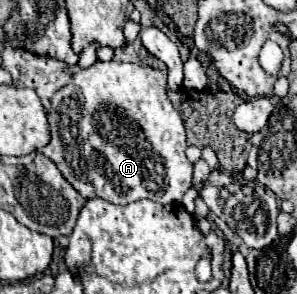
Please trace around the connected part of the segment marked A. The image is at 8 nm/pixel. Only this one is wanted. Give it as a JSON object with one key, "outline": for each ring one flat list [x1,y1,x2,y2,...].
{"outline":[[94,62,90,68,80,70,76,74,70,76,70,82,60,88,54,96,52,96,52,110,48,112,48,124,50,124,50,134,52,140,48,142,48,146,40,148,38,152,42,152,44,156,48,156,52,162,56,162,56,166,60,168,62,176,84,196,84,198,104,198,108,202,114,204,128,204,128,202,136,202,142,198,150,198,156,200,160,204,174,204,174,202,182,202,184,192,190,188,192,184,192,164,188,162,184,150,186,150,186,134,184,134,184,122,180,118,180,114,176,112,176,108,172,106,172,102,166,96,166,72,164,70,156,70,144,64,126,64,126,62]]}

